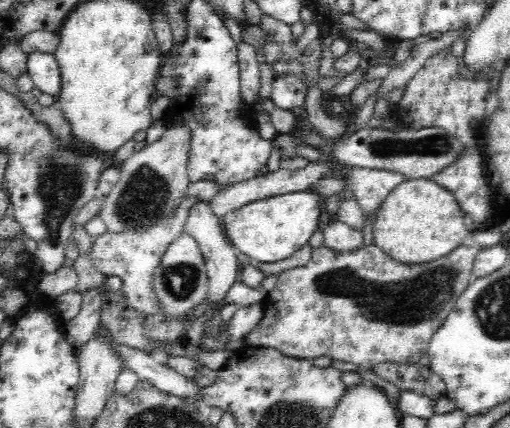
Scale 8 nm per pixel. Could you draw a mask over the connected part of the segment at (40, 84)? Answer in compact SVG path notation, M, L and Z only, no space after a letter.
M39 51L28 53L26 72L30 75L33 85L42 94L59 98L61 95L61 74L55 54Z

